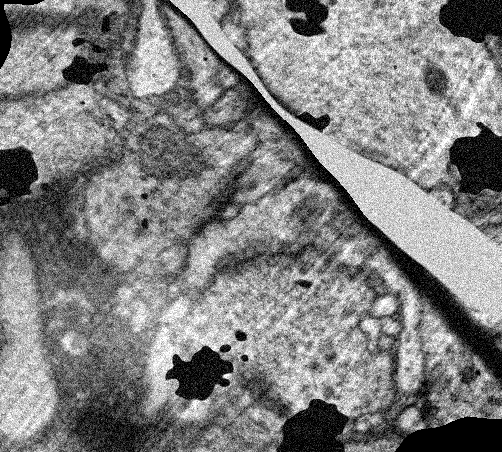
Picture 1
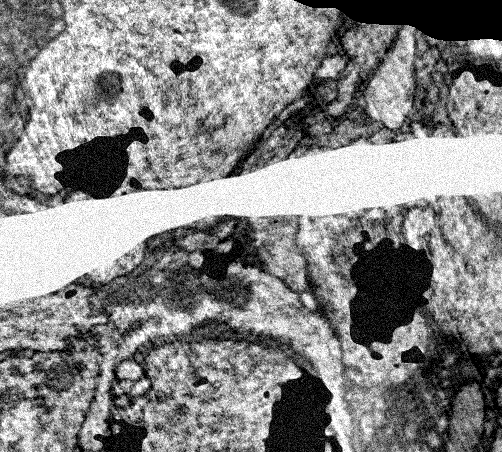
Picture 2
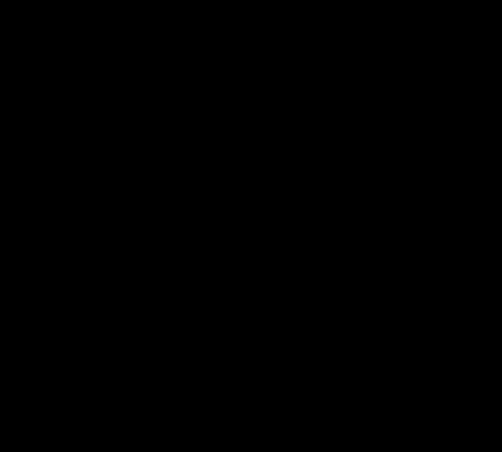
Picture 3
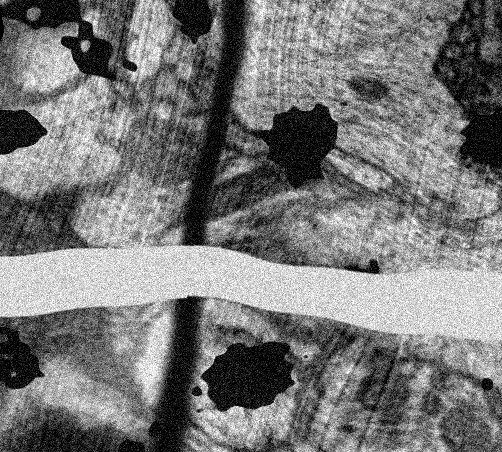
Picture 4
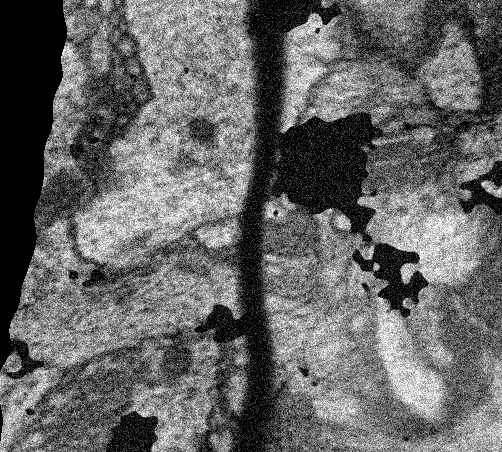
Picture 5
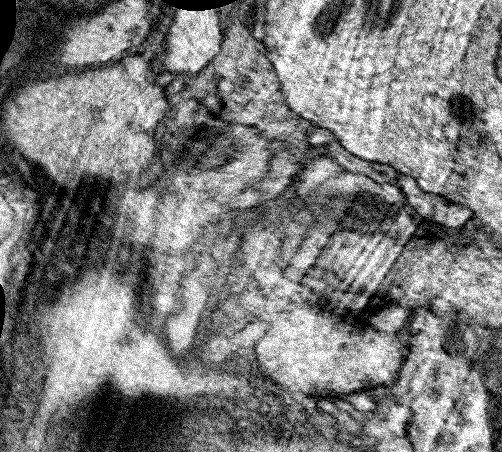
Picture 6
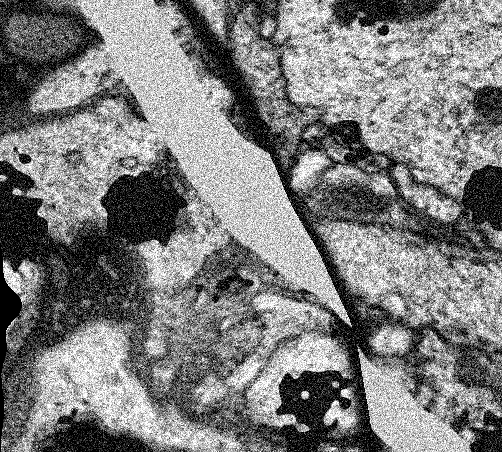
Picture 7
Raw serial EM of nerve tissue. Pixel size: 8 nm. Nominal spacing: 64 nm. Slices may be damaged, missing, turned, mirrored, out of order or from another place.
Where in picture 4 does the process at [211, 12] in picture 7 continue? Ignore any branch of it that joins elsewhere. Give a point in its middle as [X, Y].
[150, 28]

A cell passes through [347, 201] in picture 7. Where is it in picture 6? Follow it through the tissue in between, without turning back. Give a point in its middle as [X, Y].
[354, 202]

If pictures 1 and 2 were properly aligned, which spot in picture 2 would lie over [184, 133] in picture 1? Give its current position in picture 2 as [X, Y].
[358, 224]

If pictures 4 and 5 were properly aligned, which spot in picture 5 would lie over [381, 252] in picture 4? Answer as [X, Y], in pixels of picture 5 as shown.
[197, 305]

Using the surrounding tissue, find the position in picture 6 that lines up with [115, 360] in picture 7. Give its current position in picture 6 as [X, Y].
[125, 319]

